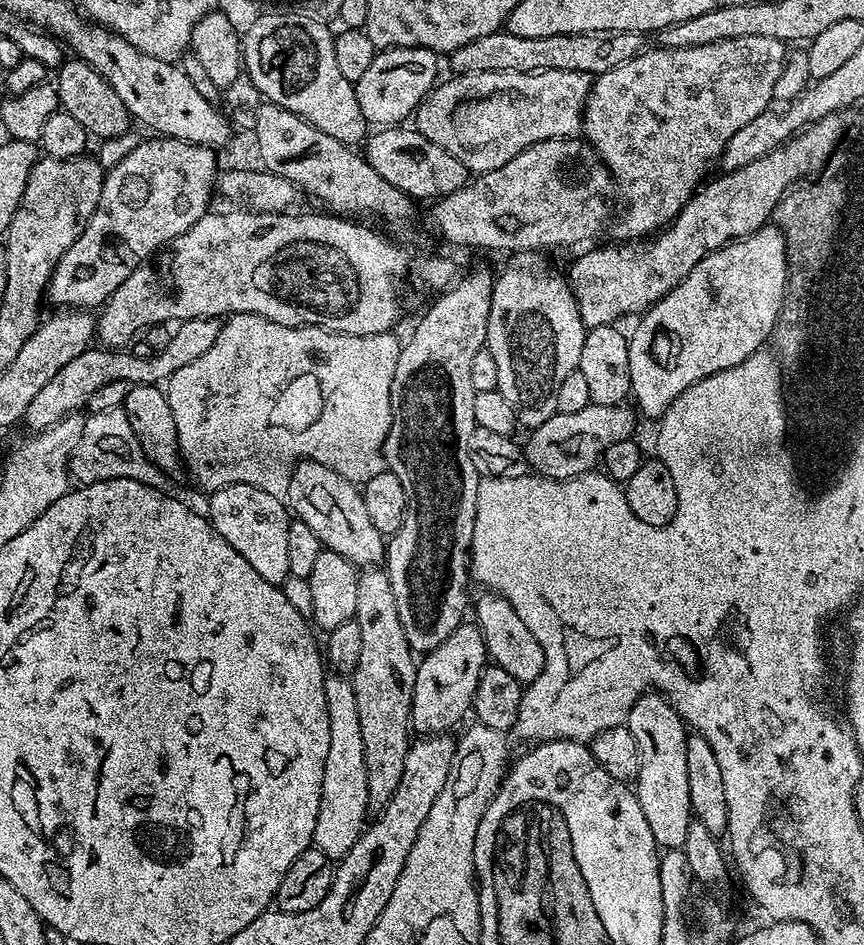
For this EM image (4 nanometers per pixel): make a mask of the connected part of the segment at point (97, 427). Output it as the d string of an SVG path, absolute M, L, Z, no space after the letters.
M123 407L93 412L84 421L82 438L78 438L76 449L72 451L70 472L76 476L81 485L113 480L114 478L130 478L141 480L143 484L155 485L156 479L162 473L140 449L140 443L136 441L136 435L130 424L130 418L126 418Z

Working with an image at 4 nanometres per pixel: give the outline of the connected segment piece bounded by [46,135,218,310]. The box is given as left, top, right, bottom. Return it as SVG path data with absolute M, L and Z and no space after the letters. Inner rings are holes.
M157 135L156 140L144 140L141 144L136 144L120 161L117 162L113 168L107 169L104 177L104 185L102 186L102 198L98 202L96 212L90 218L90 222L84 228L84 232L78 238L78 242L74 242L74 246L70 246L70 250L66 250L66 254L62 254L62 258L58 262L58 266L54 270L52 280L48 283L48 291L46 293L49 301L53 300L56 306L67 306L70 308L83 308L85 310L96 310L109 300L118 286L122 285L122 282L126 278L130 277L133 268L138 267L140 264L145 263L149 259L151 252L155 248L171 245L172 240L178 238L184 231L190 229L190 226L194 226L194 222L204 219L205 212L209 211L210 205L208 204L212 200L212 192L214 196L214 189L218 184L218 167L216 168L216 156L217 153L213 149L209 148L207 144L191 144L189 140L175 140L173 136ZM112 240L112 252L116 256L104 256L104 244L110 243Z

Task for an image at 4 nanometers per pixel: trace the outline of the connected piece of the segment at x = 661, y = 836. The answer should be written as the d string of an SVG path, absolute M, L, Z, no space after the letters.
M653 690L645 692L628 712L627 725L638 742L640 769L634 781L634 791L646 814L646 826L654 834L660 850L680 850L694 823L690 806L690 782L686 782L686 742L690 732L665 696Z

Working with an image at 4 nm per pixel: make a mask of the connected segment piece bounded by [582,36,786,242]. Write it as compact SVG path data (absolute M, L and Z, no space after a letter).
M757 36L730 38L729 40L710 42L706 46L690 46L689 48L652 46L639 52L634 58L630 58L630 62L622 62L622 66L614 66L614 70L604 72L593 79L588 100L584 103L582 136L596 153L599 163L610 173L615 191L617 188L621 198L624 199L624 213L617 218L616 225L614 225L615 220L611 225L613 234L618 238L617 241L640 242L671 224L672 219L683 210L688 199L698 191L702 181L709 175L709 173L707 174L708 167L719 161L721 154L724 153L726 142L730 142L730 138L734 138L734 133L742 130L742 126L746 126L746 122L751 122L753 118L758 118L758 114L768 111L774 100L774 84L784 69L786 59L786 49L784 50L784 48L786 48L786 44L783 40L758 38Z

